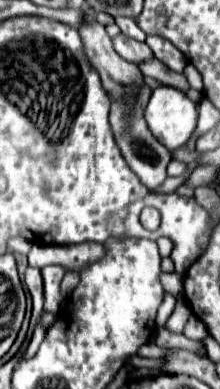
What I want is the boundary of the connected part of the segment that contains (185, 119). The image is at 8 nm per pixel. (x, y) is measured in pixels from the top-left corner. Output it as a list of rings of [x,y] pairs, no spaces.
[[[160,85],[152,91],[144,109],[144,119],[152,135],[168,149],[176,151],[188,143],[196,129],[196,103],[182,91]]]

